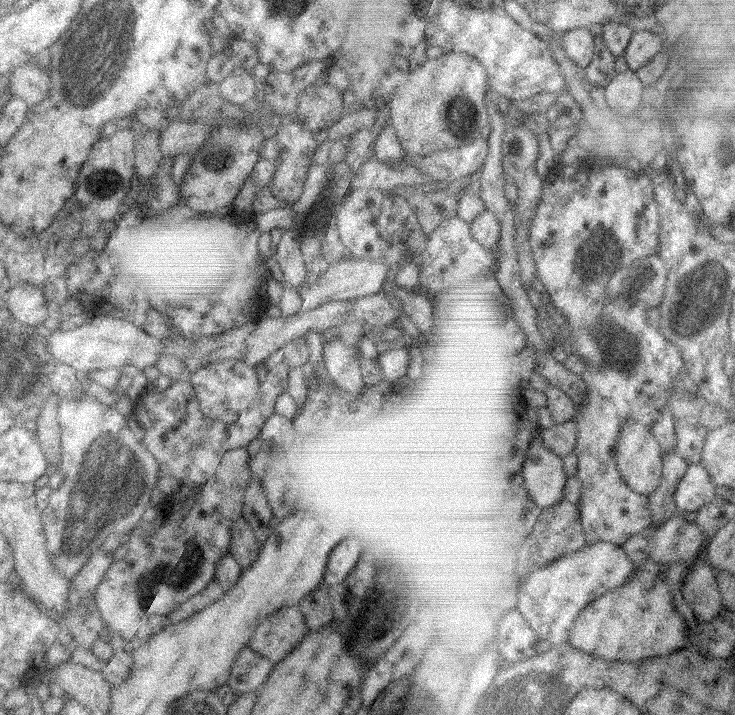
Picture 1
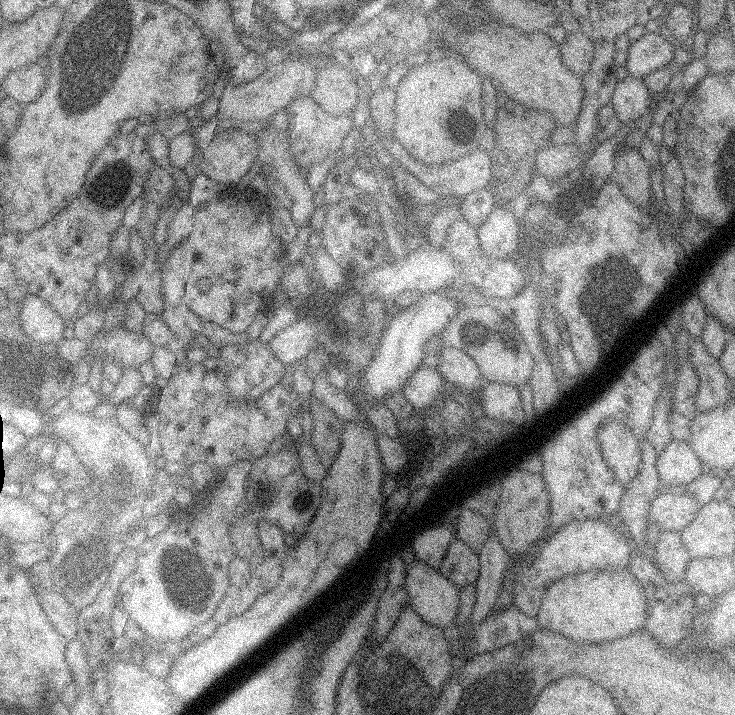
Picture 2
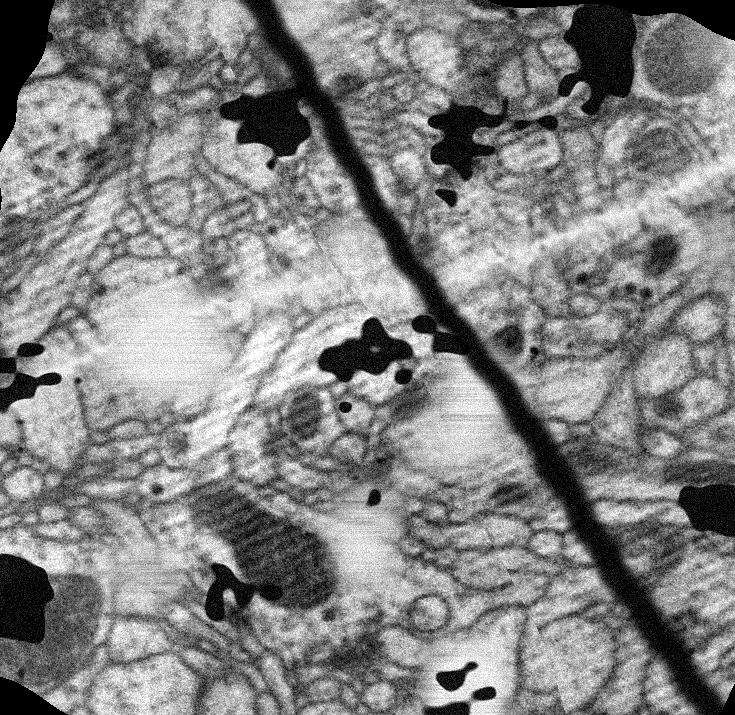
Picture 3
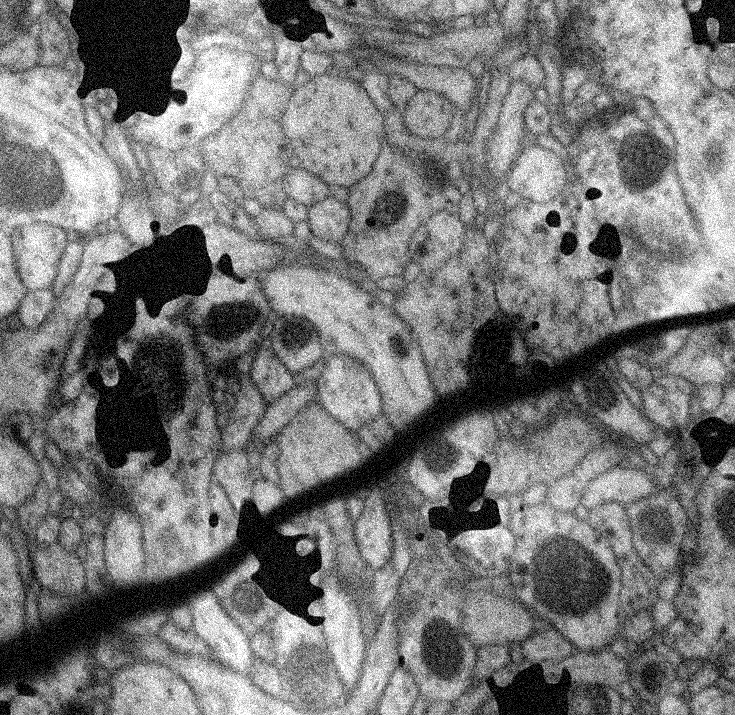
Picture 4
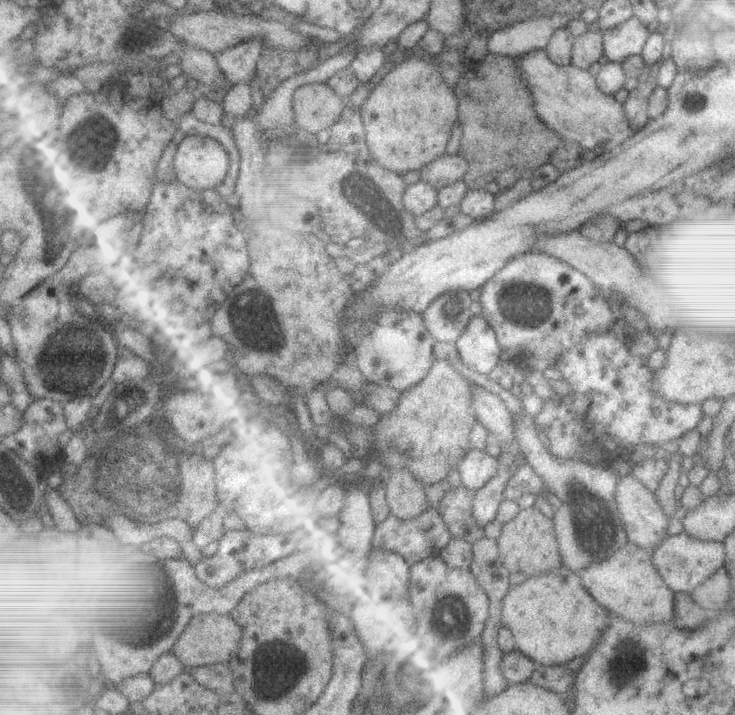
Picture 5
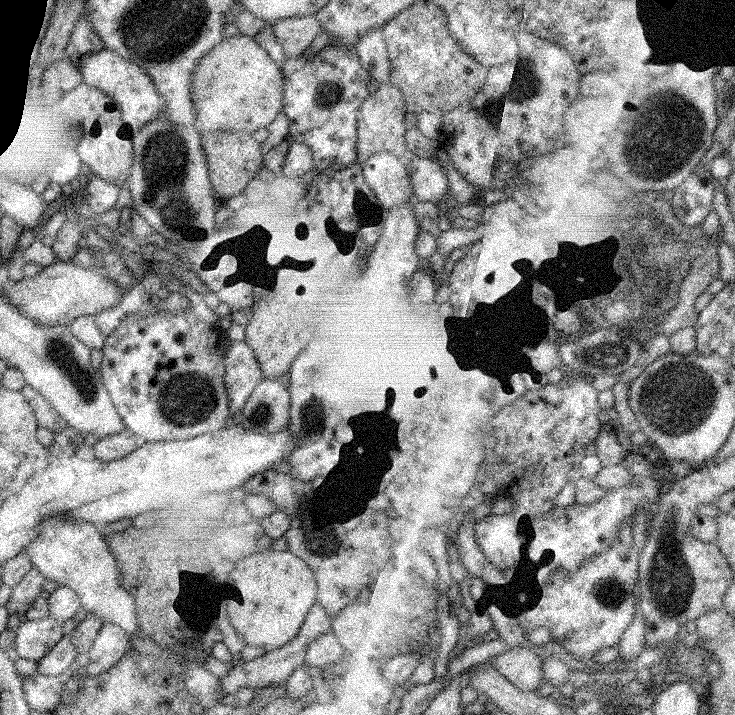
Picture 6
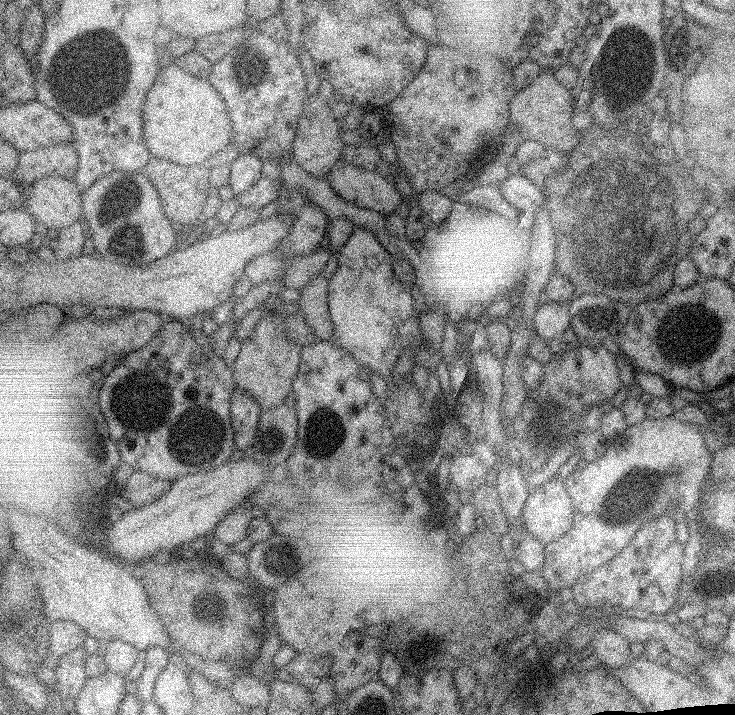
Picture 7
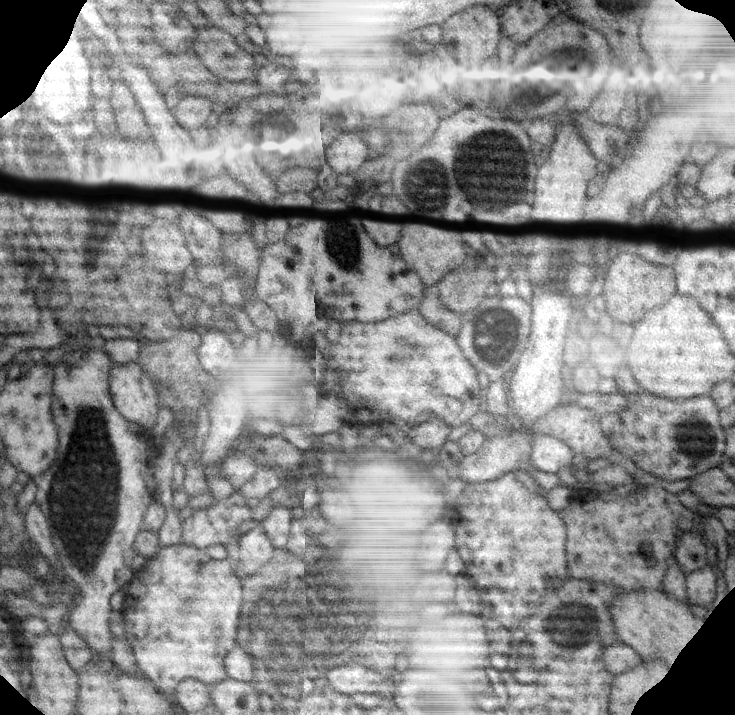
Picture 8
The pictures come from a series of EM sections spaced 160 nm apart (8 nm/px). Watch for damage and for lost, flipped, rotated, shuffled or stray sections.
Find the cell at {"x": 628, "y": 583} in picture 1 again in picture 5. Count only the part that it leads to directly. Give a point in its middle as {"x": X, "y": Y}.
{"x": 552, "y": 619}

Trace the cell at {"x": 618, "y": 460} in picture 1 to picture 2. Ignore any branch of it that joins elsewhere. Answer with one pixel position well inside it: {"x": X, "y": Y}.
{"x": 620, "y": 446}

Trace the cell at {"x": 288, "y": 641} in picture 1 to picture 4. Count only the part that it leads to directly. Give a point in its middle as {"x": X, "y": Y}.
{"x": 484, "y": 618}

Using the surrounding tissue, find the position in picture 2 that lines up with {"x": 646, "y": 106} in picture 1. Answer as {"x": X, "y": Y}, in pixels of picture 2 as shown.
{"x": 657, "y": 120}

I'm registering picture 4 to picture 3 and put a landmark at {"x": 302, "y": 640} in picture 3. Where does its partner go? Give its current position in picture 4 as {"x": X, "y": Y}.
{"x": 88, "y": 421}

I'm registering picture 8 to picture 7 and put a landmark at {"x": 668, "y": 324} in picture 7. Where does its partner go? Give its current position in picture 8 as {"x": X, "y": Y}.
{"x": 206, "y": 609}

